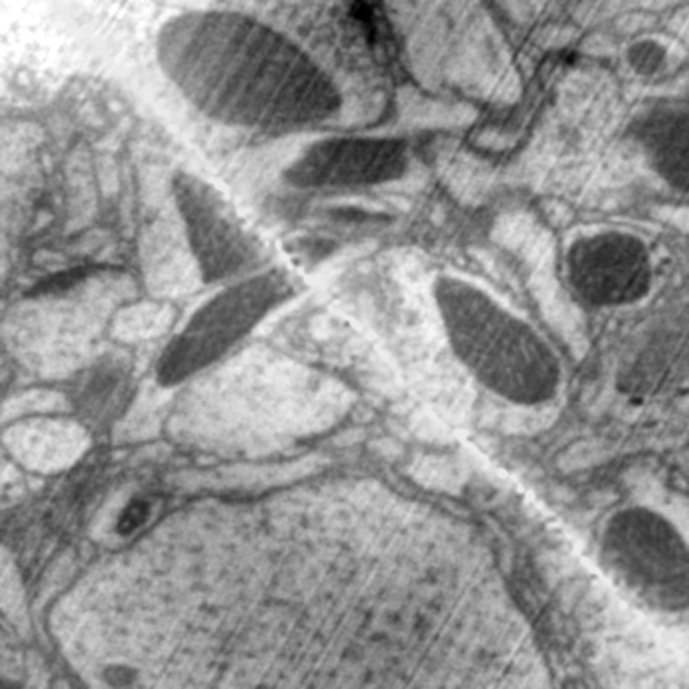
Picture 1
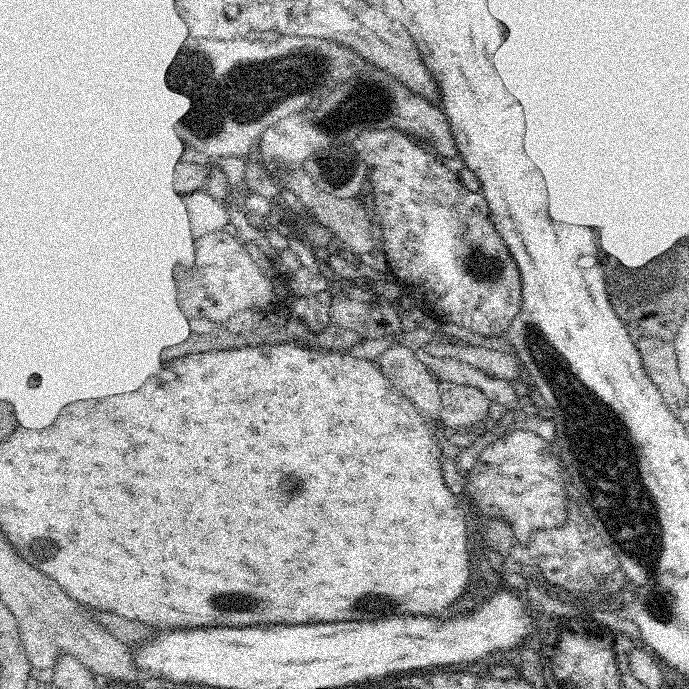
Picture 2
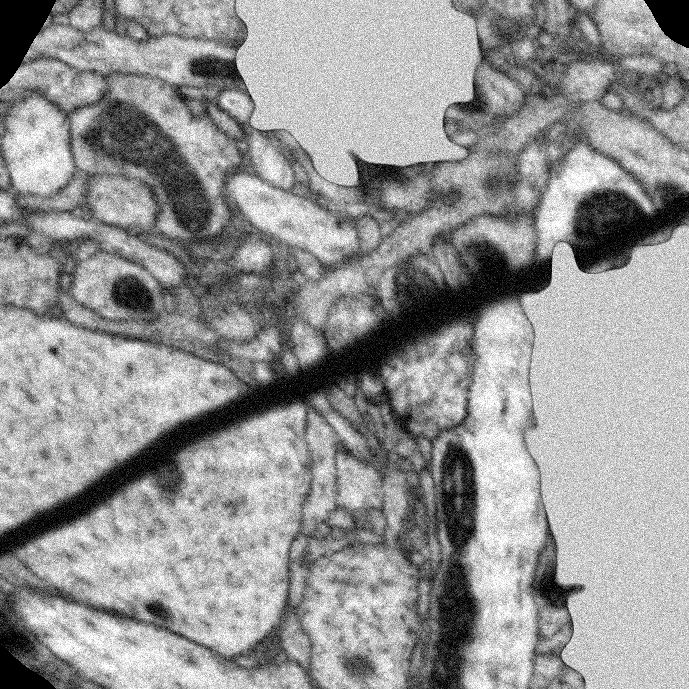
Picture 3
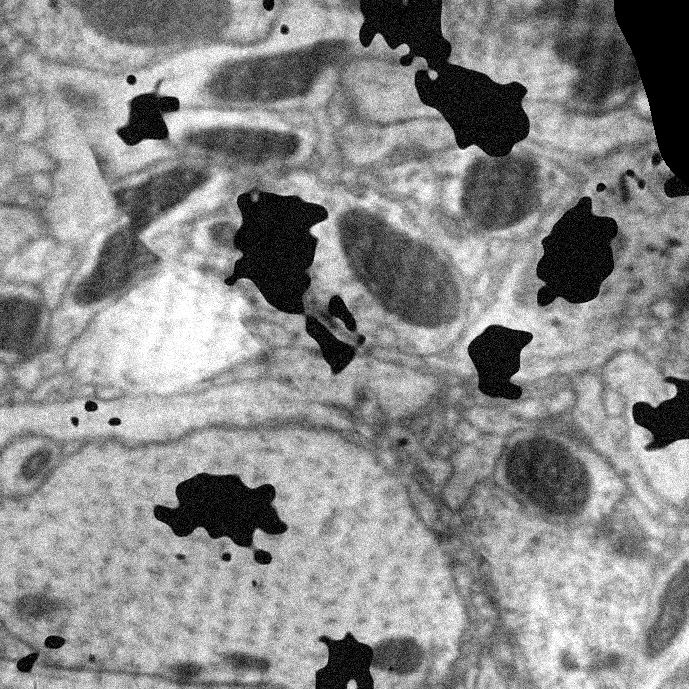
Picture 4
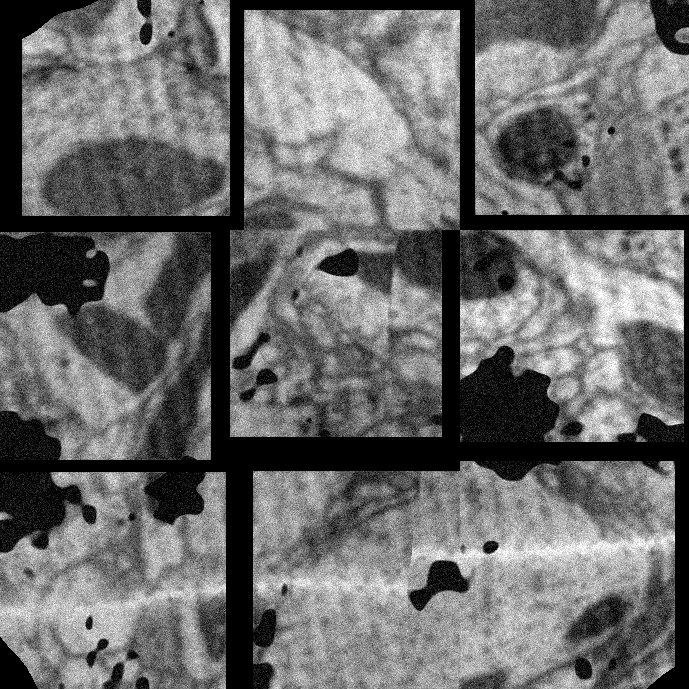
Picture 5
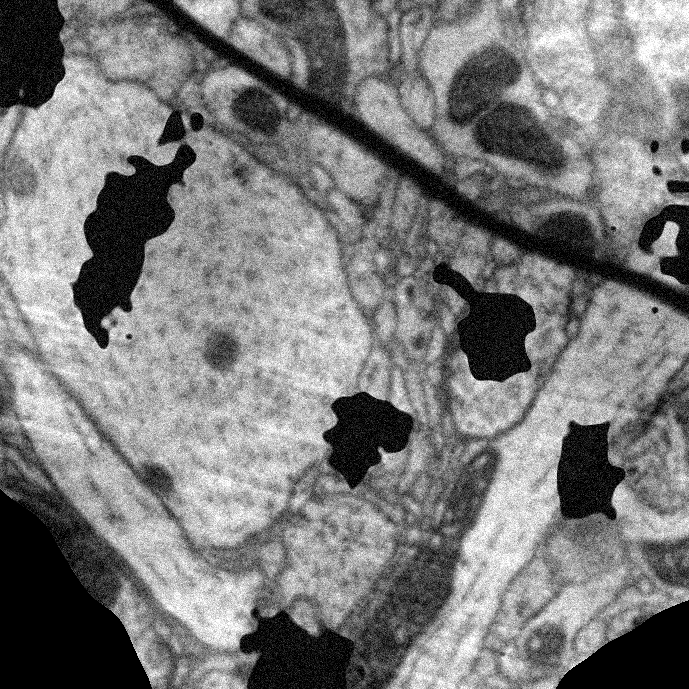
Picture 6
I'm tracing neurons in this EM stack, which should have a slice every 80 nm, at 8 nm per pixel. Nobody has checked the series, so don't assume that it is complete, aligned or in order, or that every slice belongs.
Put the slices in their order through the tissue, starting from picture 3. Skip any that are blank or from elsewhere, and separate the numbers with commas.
3, 6, 2, 5, 1, 4

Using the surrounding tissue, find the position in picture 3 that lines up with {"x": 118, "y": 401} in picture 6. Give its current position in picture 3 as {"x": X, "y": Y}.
{"x": 99, "y": 567}

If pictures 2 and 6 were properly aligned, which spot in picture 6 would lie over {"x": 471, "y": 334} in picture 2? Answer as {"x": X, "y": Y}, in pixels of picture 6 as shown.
{"x": 444, "y": 421}

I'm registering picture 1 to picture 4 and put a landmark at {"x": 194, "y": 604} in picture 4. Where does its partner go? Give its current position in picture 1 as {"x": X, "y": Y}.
{"x": 287, "y": 671}

